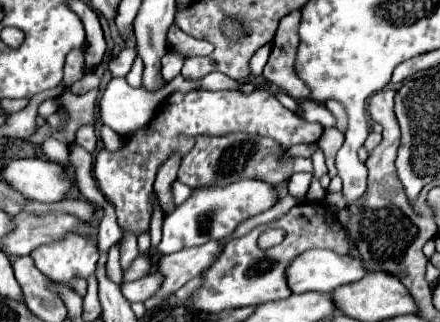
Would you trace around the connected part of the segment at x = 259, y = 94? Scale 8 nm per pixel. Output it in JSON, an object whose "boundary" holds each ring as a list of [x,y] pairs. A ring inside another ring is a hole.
{"boundary":[[[195,90],[189,94],[173,94],[161,104],[161,110],[155,114],[147,130],[141,130],[133,138],[129,138],[119,152],[103,150],[95,158],[93,166],[95,180],[103,196],[113,204],[119,226],[123,230],[131,230],[133,234],[149,230],[151,218],[149,196],[153,192],[153,180],[157,168],[165,162],[165,158],[171,152],[187,154],[193,148],[195,136],[199,134],[225,136],[237,130],[269,136],[277,140],[281,146],[291,148],[293,144],[301,142],[317,142],[323,132],[323,126],[311,124],[295,116],[293,112],[283,108],[273,94],[265,90],[255,90],[251,94],[241,94],[237,90],[219,90],[219,92]]]}

